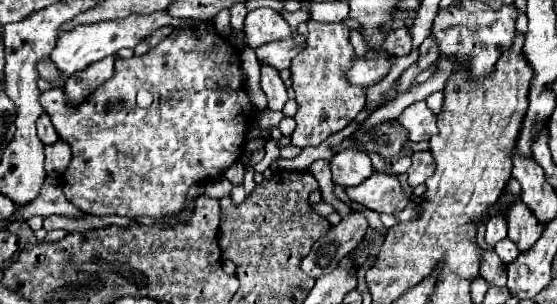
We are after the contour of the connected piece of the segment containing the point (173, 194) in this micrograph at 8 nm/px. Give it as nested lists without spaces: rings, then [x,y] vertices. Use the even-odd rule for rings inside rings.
[[[194,20],[194,28],[192,30],[174,30],[168,38],[164,38],[158,46],[154,46],[150,52],[142,54],[142,56],[132,56],[132,58],[116,58],[116,68],[114,68],[114,76],[104,82],[100,88],[96,88],[96,92],[80,106],[80,108],[68,108],[66,100],[64,100],[64,92],[62,88],[52,88],[48,92],[40,94],[40,104],[44,108],[46,114],[50,114],[52,124],[58,132],[58,136],[68,142],[72,146],[72,162],[66,170],[66,174],[62,176],[62,190],[66,194],[66,198],[80,208],[86,214],[94,214],[94,216],[108,216],[108,214],[118,214],[118,216],[128,216],[128,218],[138,218],[138,216],[152,216],[152,218],[160,218],[160,216],[168,216],[172,212],[178,212],[186,200],[186,192],[192,184],[200,182],[202,178],[218,178],[224,174],[226,168],[230,168],[242,154],[244,142],[246,142],[246,128],[248,122],[252,124],[254,120],[254,106],[248,98],[246,92],[246,84],[244,84],[244,74],[242,74],[242,60],[236,48],[230,46],[230,42],[226,38],[222,38],[214,24],[196,24]],[[138,90],[148,90],[152,92],[152,104],[150,106],[138,106],[136,102],[136,94]]]

